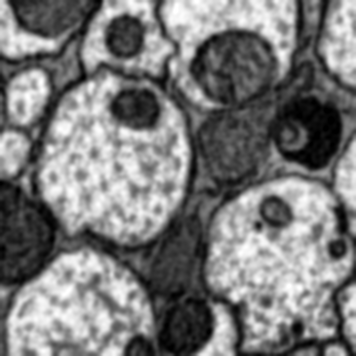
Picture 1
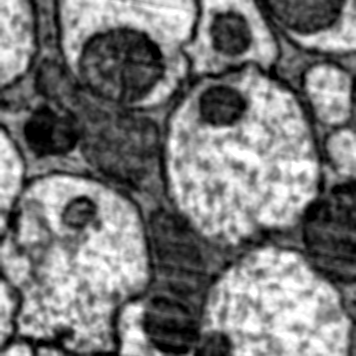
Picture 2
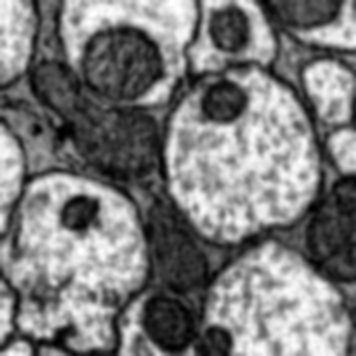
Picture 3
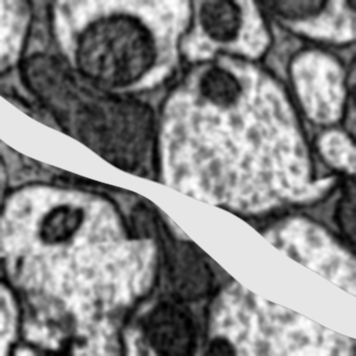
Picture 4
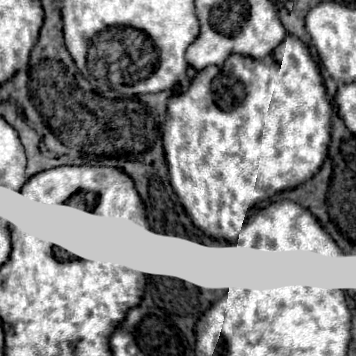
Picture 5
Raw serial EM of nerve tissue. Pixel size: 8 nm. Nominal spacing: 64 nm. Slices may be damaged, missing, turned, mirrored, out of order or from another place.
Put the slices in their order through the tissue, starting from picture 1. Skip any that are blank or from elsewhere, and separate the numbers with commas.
1, 2, 3, 4, 5

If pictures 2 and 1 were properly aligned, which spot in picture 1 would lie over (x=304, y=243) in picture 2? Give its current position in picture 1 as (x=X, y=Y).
(x=51, y=243)

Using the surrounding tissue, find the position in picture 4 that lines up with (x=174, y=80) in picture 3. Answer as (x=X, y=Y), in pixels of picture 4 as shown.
(x=168, y=69)

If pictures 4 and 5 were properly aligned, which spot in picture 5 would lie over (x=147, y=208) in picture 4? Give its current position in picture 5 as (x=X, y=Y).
(x=165, y=189)

